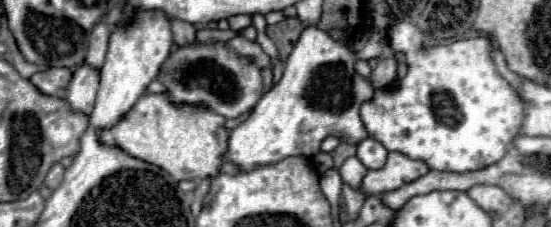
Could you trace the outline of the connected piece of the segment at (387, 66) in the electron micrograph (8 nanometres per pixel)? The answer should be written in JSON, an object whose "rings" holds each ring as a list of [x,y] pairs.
{"rings":[[[388,57],[388,59],[380,59],[374,73],[372,73],[372,81],[378,87],[386,87],[396,79],[396,71],[398,71],[398,61],[396,57]]]}

